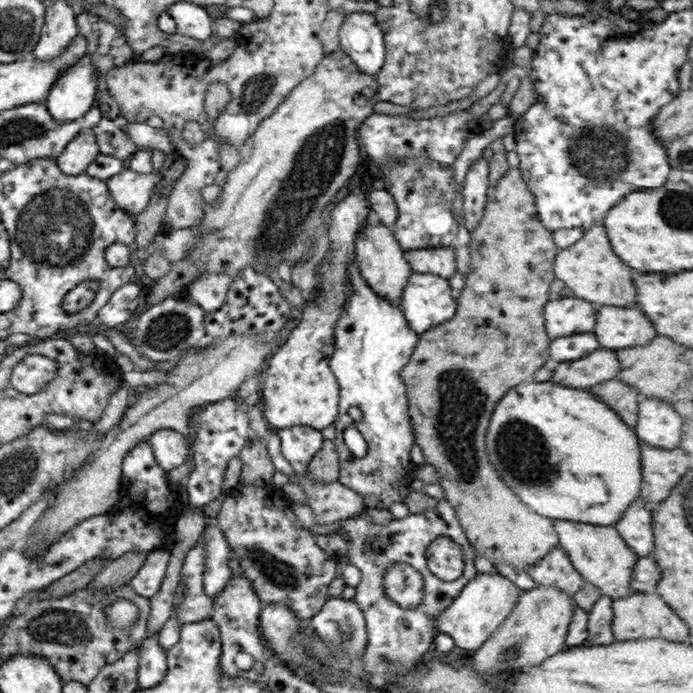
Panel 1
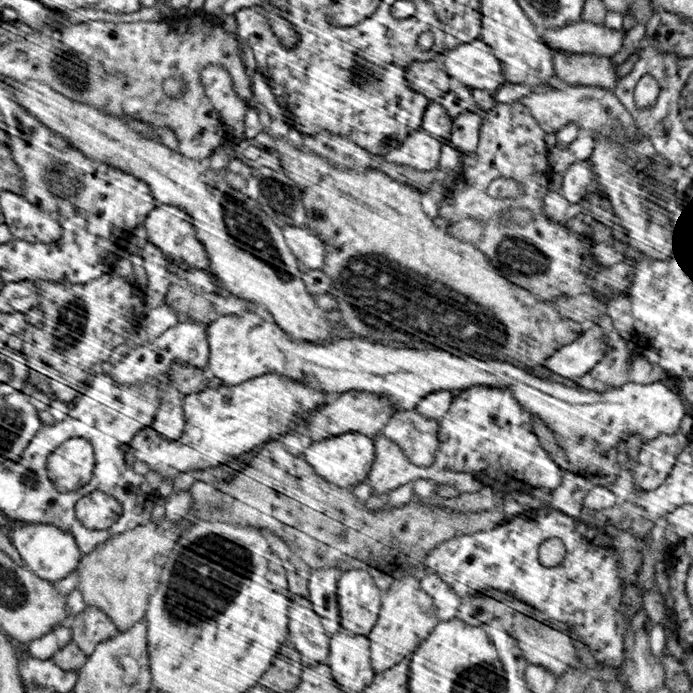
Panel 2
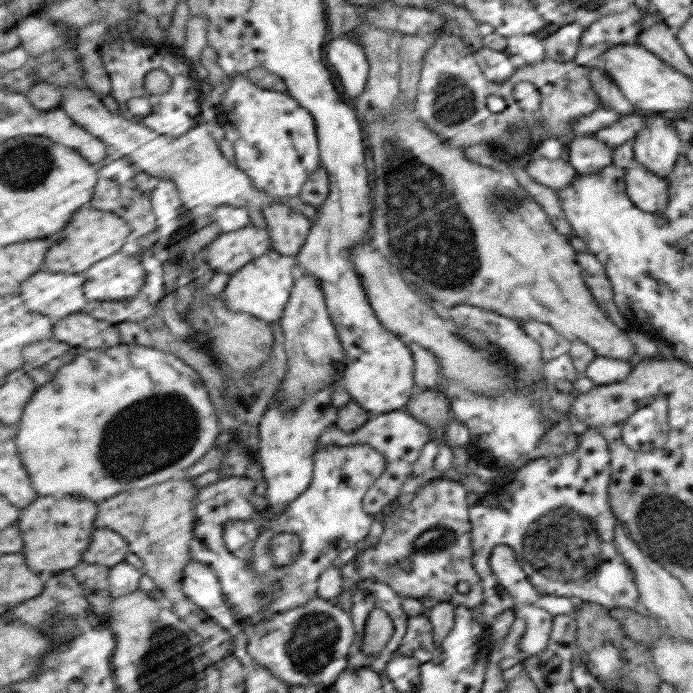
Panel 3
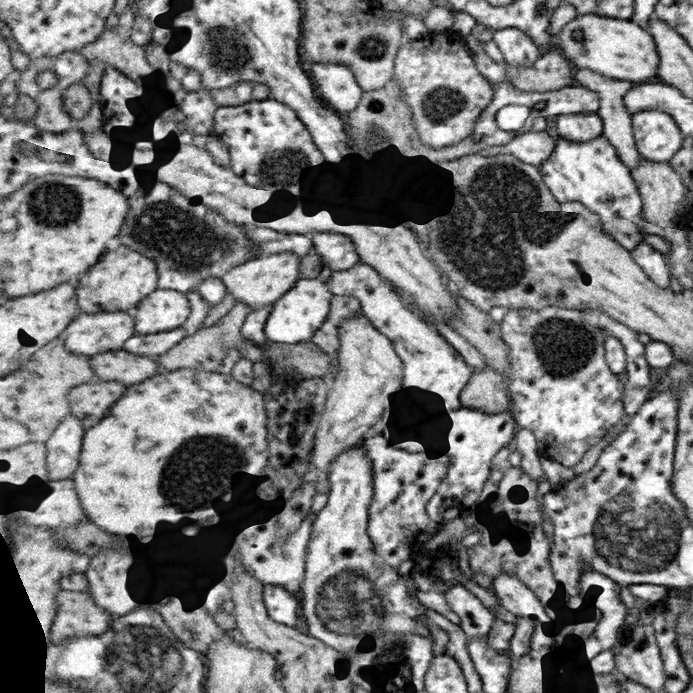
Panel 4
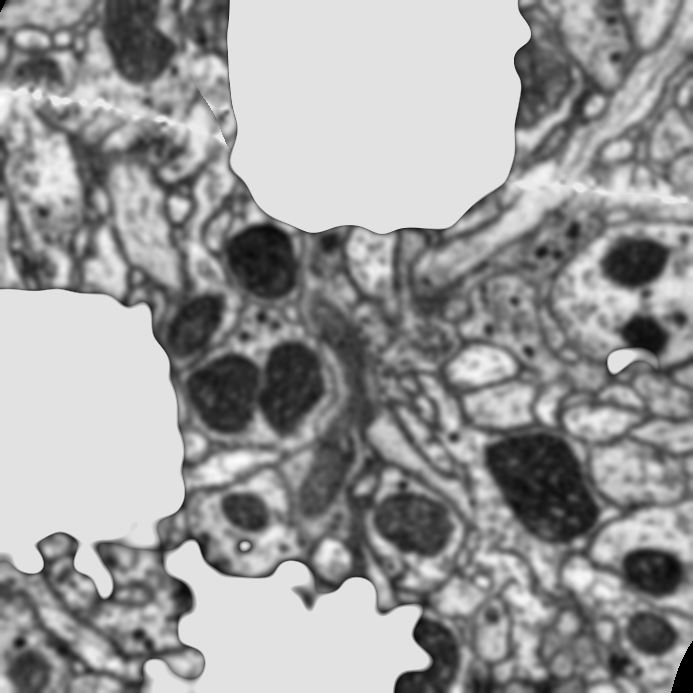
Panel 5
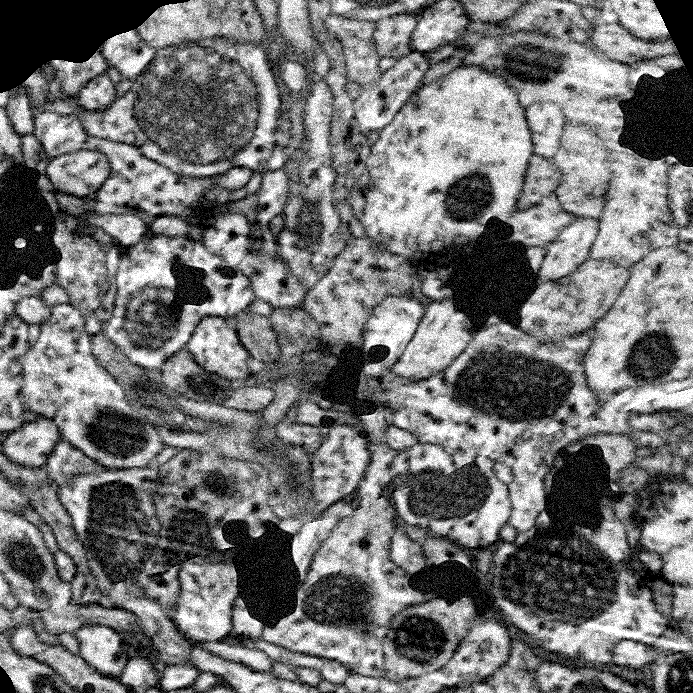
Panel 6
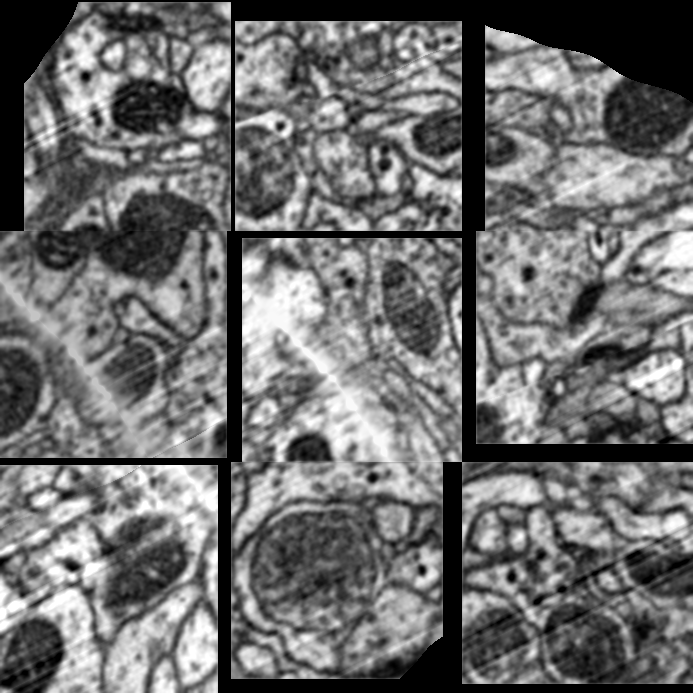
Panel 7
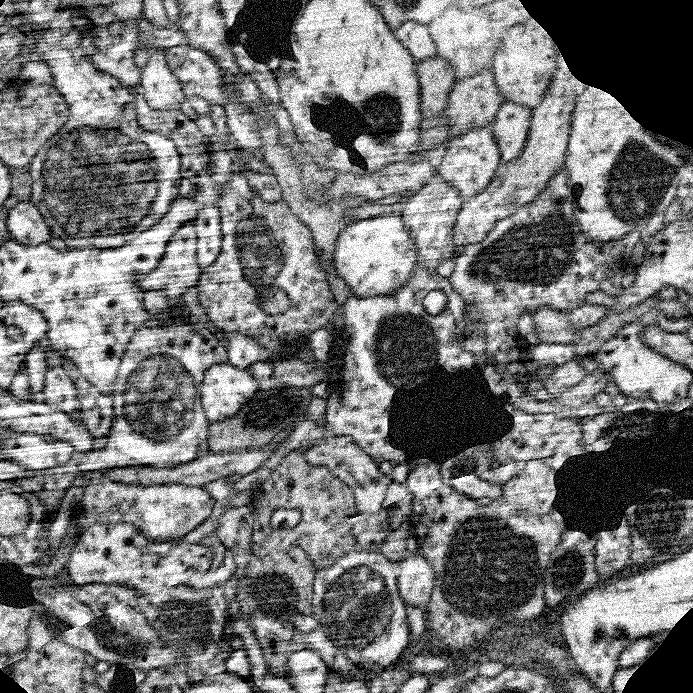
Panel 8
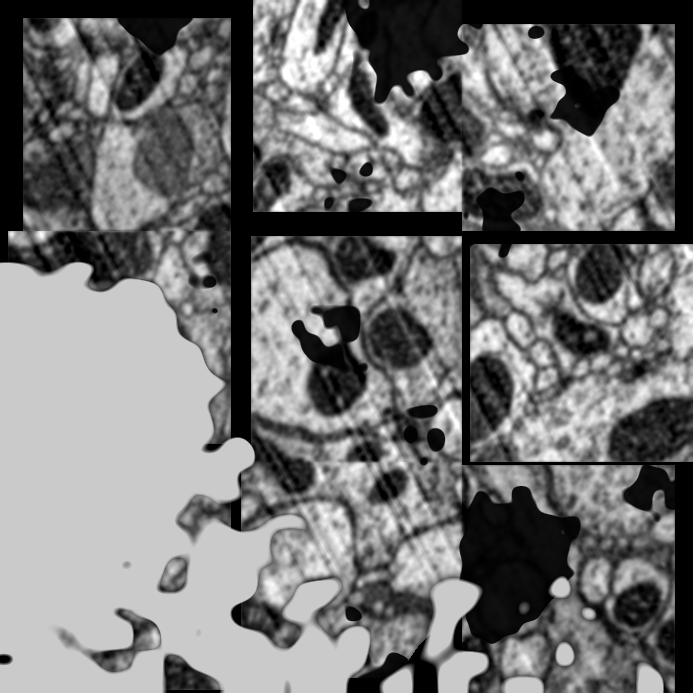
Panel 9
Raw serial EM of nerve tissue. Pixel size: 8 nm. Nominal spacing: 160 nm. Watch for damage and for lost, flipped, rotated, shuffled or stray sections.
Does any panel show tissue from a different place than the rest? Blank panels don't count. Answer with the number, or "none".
9

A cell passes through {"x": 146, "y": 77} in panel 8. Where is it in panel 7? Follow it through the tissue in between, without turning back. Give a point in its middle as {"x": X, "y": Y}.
{"x": 257, "y": 660}

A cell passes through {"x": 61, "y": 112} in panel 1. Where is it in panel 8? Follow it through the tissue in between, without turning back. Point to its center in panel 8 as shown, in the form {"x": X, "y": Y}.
{"x": 230, "y": 692}

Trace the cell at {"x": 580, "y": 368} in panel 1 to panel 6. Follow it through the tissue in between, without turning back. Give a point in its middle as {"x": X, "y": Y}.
{"x": 537, "y": 225}

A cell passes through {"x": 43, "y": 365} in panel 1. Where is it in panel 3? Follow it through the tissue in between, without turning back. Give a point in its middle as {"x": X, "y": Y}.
{"x": 604, "y": 372}

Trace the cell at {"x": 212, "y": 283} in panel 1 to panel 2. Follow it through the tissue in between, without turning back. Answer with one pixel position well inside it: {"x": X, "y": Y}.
{"x": 304, "y": 244}

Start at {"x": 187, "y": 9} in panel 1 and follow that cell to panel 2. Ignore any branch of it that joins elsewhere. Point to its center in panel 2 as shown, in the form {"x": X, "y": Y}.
{"x": 578, "y": 177}

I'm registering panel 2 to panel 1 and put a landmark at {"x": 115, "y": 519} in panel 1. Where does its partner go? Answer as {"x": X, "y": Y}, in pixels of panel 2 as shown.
{"x": 84, "y": 180}

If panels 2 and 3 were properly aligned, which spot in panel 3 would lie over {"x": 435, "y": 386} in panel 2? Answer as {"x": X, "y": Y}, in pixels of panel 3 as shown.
{"x": 332, "y": 188}

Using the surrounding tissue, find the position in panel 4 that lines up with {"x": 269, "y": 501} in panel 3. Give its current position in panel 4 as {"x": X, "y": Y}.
{"x": 338, "y": 516}

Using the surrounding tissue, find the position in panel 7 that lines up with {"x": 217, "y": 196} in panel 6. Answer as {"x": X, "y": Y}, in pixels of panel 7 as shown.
{"x": 244, "y": 507}

